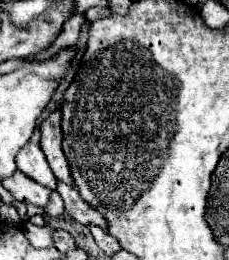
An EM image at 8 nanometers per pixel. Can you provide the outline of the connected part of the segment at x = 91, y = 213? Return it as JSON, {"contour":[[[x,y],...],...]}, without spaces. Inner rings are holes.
{"contour":[[[57,182],[57,188],[55,188],[55,190],[59,192],[59,196],[61,196],[63,202],[65,202],[65,212],[67,212],[75,222],[81,222],[81,224],[97,224],[97,226],[103,226],[103,228],[107,230],[107,226],[105,226],[105,218],[101,218],[101,214],[99,214],[95,208],[91,208],[91,206],[81,198],[81,194],[79,194],[79,190],[77,190],[75,184]]]}

